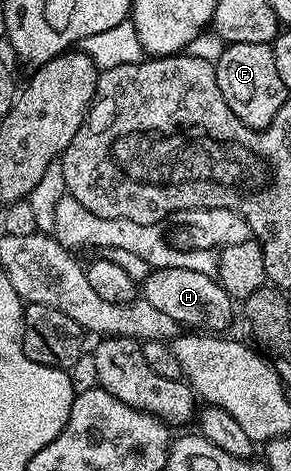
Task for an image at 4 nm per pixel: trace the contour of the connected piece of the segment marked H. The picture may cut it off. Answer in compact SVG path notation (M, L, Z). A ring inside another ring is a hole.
M160 267L151 270L147 279L141 284L141 294L156 309L172 317L182 329L201 329L206 333L222 333L229 325L230 318L235 318L236 303L230 294L222 288L213 275L196 273L196 269L168 269Z

